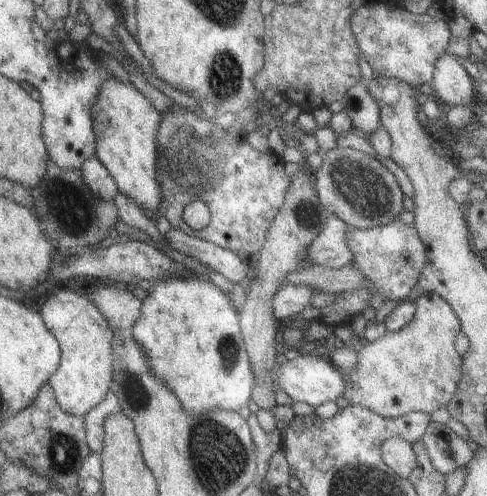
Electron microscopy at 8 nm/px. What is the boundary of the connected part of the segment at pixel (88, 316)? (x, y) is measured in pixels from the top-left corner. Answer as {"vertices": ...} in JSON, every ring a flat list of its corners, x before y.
{"vertices":[[61,286,61,290,51,292,47,298,41,298,35,306,37,306,43,326,55,338,55,342,61,350,61,360,59,360,57,368,51,372,51,376,47,376,49,388,55,396,55,404,63,412,83,418,87,414,87,410,91,410,95,404,99,404,109,394,109,384,111,384,111,344,109,344,109,340,113,336,113,330,109,330,107,322,103,320,103,316,97,312,95,304,87,296,65,290,63,286]]}

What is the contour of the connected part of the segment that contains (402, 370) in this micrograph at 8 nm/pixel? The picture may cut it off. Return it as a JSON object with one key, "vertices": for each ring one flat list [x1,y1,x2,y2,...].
{"vertices":[[425,292,415,300,415,312,411,320,395,332,383,332,371,336,365,346,357,350,353,368,341,372,335,364,331,370,339,372,343,380,343,392,339,394,351,406,363,406,371,412,393,418,407,412,431,414,445,408,455,392,461,376,461,358,453,350,453,340,461,332,461,326,445,300,433,292]]}

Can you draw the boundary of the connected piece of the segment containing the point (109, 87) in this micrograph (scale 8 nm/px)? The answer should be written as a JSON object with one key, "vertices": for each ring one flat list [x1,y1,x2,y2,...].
{"vertices":[[107,76,99,94,91,106,91,128,95,136,95,156,105,166,117,190,129,196,141,210,155,210,161,202,161,186,157,184,155,162,157,162,157,142,155,134,161,122,161,114,151,106,151,102,139,94,131,84,119,78]]}

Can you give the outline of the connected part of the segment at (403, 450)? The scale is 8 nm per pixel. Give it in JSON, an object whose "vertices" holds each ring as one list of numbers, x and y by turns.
{"vertices":[[385,438,379,444,379,458,381,462,395,472,397,476,407,480,407,474,411,472,411,468,415,466,415,454,409,446,409,440,401,440,401,438]]}

